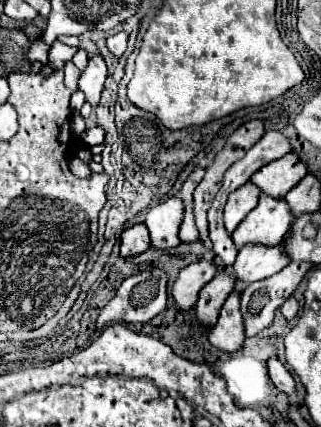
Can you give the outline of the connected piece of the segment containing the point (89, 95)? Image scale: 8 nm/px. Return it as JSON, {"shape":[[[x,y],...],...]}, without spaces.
{"shape":[[[93,56],[93,58],[89,60],[89,64],[87,64],[87,68],[83,70],[81,80],[79,80],[79,90],[85,94],[85,100],[87,100],[91,106],[97,106],[97,104],[99,104],[105,78],[107,78],[105,60],[103,60],[101,56]]]}

